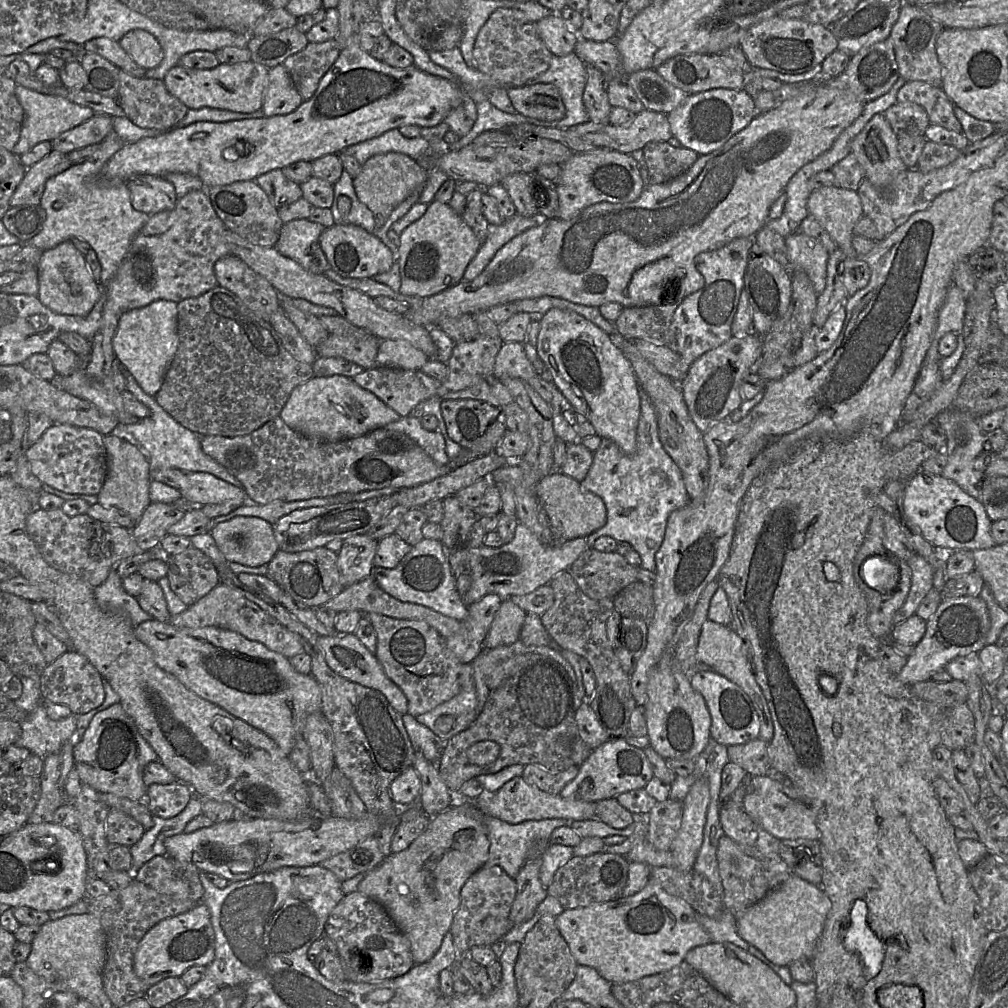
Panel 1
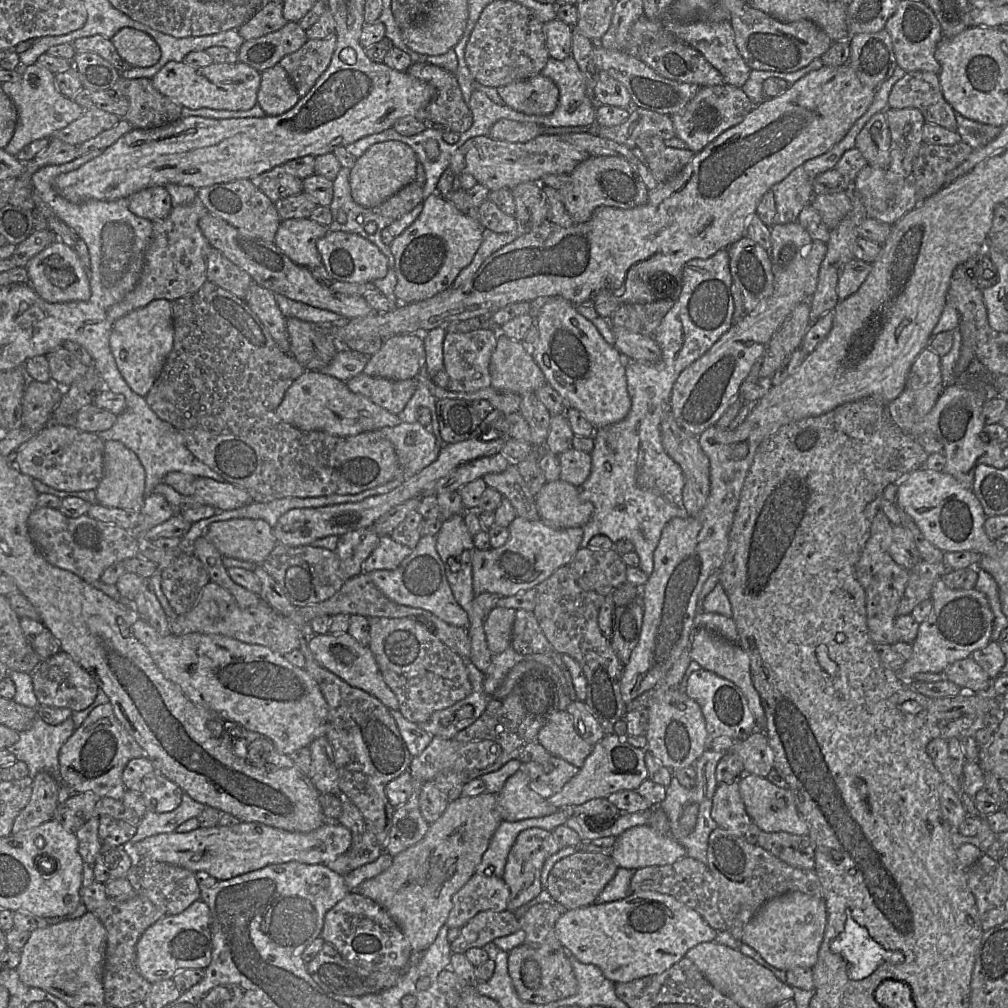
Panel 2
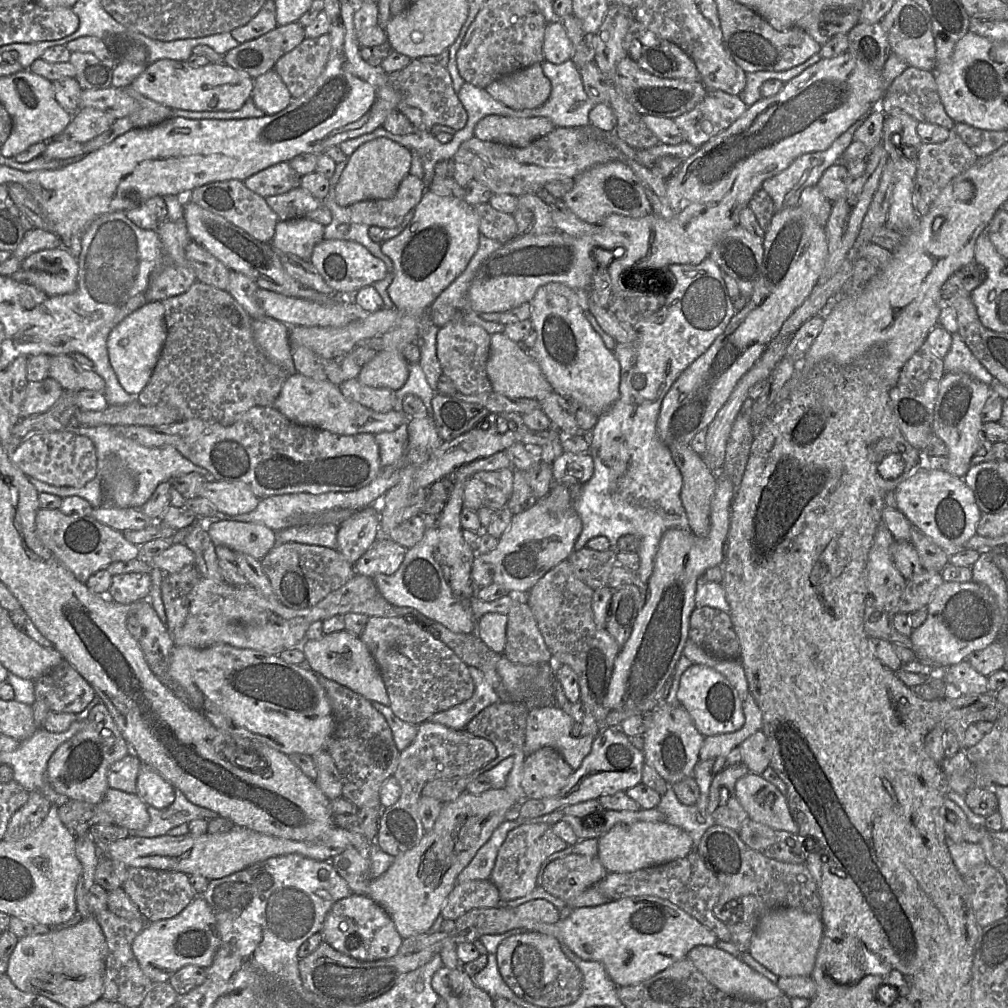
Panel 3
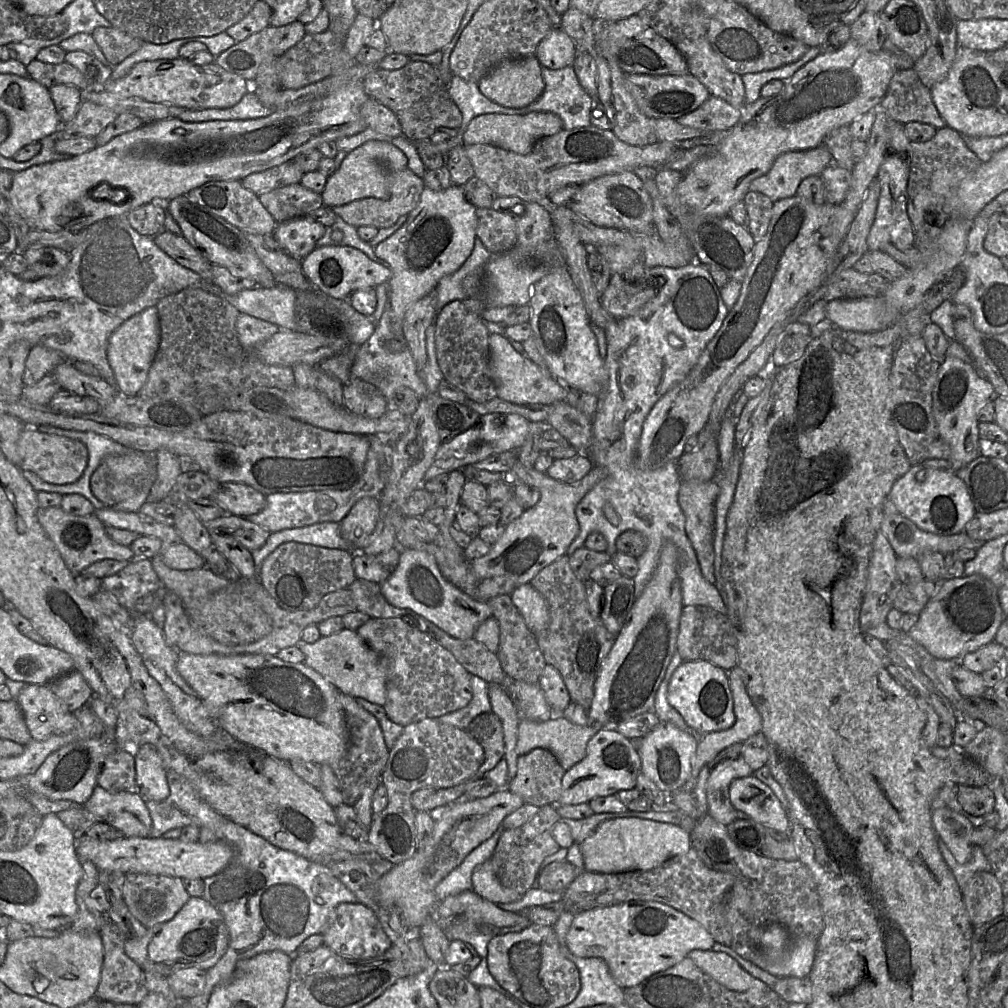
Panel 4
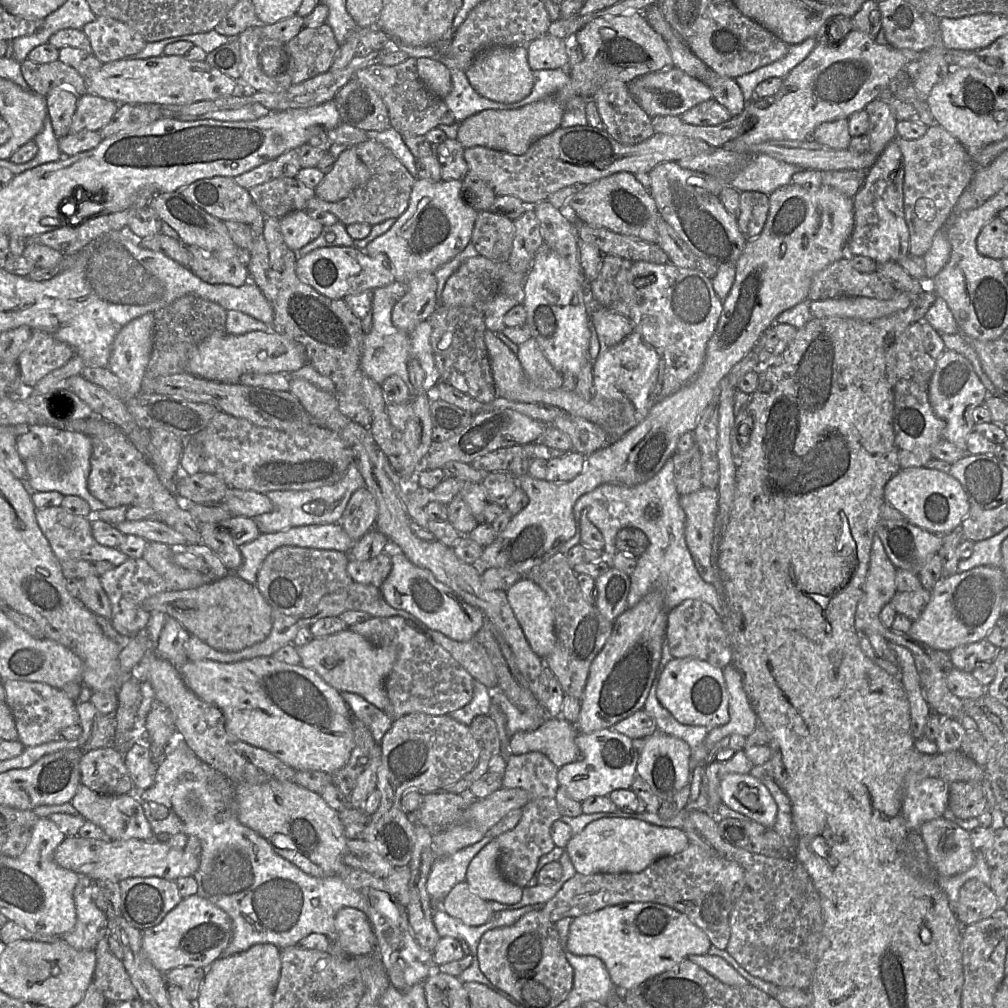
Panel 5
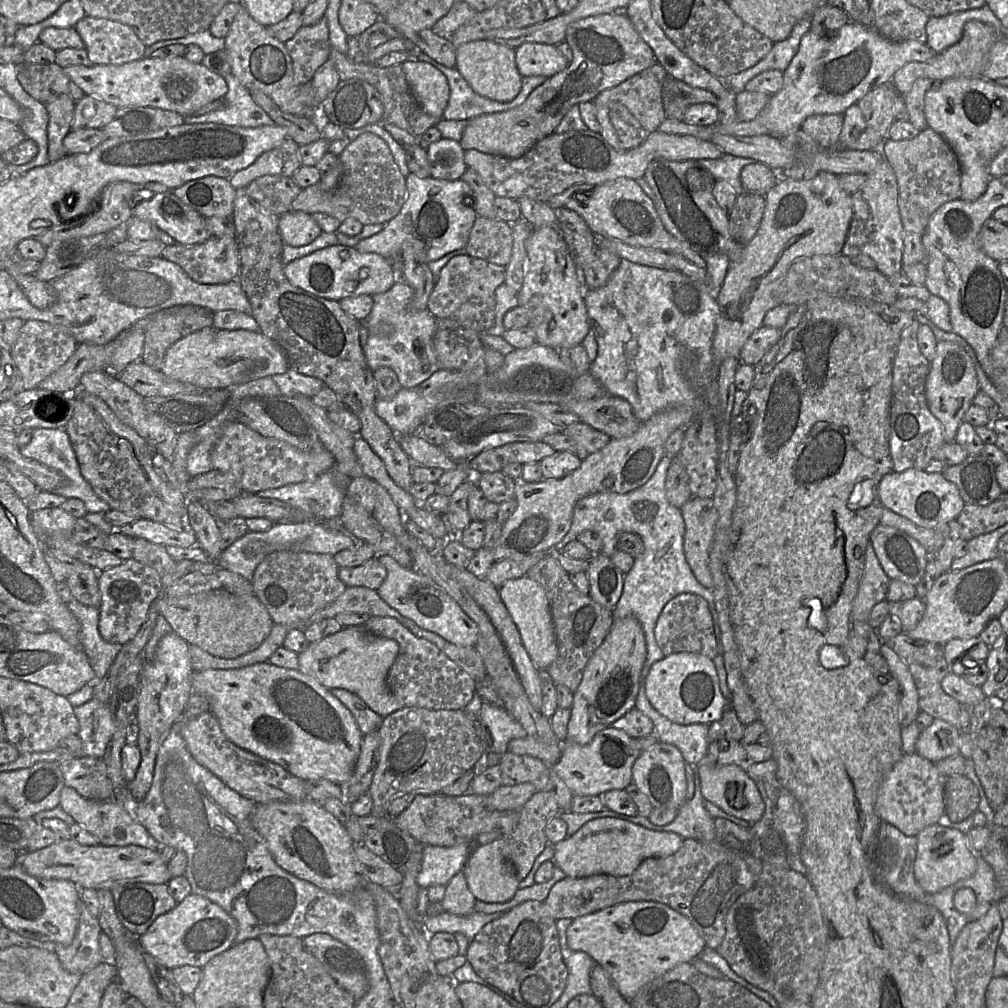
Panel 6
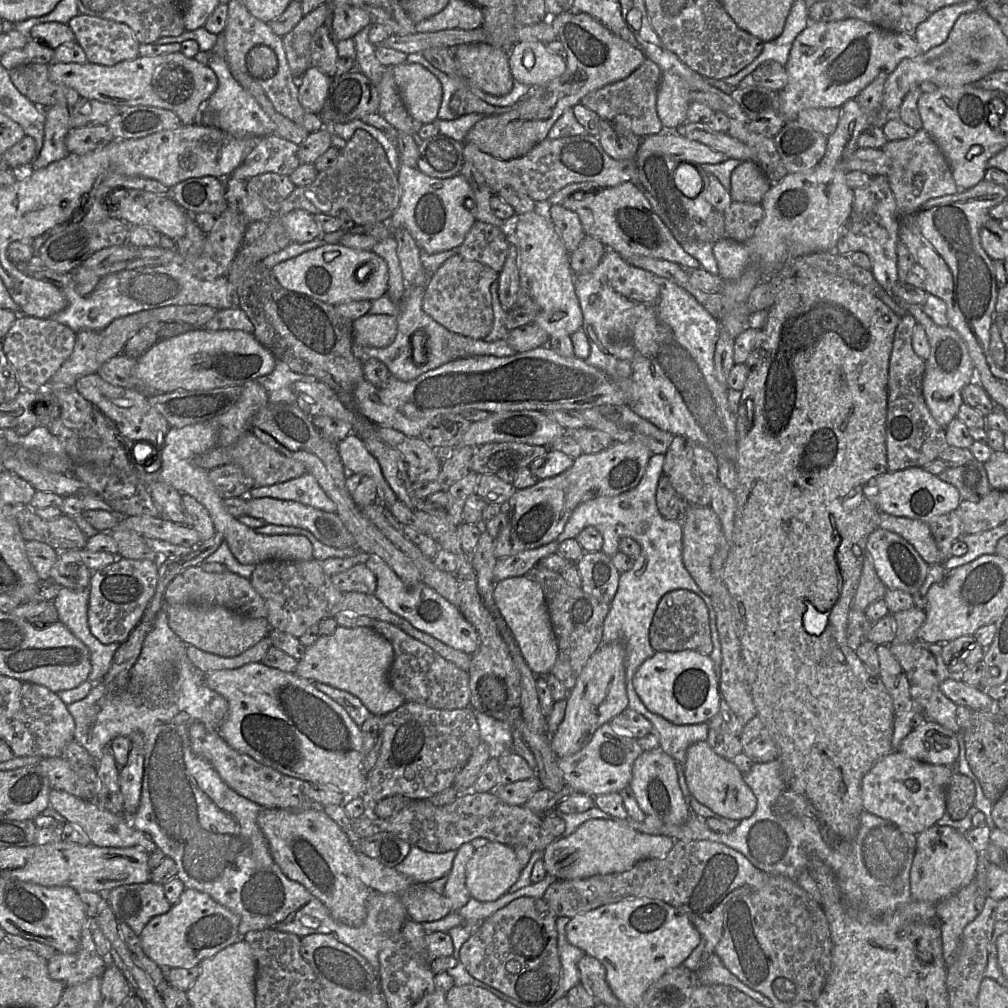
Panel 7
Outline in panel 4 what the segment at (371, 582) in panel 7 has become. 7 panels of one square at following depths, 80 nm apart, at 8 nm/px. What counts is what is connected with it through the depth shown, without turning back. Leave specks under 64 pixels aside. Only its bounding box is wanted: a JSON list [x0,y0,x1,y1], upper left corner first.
[352,546,400,584]

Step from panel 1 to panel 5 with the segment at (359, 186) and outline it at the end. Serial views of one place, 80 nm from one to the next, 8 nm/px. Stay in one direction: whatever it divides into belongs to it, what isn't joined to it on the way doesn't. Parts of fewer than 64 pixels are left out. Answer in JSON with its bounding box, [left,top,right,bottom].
[315,147,370,202]

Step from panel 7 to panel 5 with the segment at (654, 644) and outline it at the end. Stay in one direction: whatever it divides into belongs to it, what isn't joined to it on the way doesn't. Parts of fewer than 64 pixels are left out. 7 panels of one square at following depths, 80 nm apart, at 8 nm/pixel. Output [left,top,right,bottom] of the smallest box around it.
[665,599,733,669]

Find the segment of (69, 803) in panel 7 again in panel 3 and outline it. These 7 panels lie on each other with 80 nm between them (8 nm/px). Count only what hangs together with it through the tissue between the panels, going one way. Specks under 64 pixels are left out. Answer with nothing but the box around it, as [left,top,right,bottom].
[100,787,150,833]

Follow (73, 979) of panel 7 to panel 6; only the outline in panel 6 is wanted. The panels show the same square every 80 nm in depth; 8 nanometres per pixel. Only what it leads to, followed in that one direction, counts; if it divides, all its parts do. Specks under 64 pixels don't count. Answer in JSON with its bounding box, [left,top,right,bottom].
[54,900,103,975]

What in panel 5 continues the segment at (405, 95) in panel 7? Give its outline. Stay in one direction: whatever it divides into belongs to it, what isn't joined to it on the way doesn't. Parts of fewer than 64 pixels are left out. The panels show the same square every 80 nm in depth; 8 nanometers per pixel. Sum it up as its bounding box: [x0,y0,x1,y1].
[417,58,452,99]

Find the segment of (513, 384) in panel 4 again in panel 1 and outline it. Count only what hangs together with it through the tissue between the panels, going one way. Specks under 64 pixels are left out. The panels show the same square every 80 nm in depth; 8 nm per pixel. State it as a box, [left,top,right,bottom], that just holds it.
[493,342,538,381]

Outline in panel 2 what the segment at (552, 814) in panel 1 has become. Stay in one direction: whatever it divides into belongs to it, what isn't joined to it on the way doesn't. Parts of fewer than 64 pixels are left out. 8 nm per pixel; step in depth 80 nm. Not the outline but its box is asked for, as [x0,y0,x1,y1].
[497,769,559,821]

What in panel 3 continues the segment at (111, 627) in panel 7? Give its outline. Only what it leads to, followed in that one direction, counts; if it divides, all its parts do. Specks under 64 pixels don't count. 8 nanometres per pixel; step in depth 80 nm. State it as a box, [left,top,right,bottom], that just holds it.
[108,573,151,605]

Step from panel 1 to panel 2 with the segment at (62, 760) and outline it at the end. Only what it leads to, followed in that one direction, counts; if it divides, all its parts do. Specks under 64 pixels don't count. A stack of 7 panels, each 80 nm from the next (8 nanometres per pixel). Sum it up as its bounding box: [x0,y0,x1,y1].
[12,772,60,833]

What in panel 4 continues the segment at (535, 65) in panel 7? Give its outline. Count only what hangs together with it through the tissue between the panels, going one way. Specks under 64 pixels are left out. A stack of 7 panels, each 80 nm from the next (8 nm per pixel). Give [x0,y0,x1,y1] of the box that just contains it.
[534,27,576,69]

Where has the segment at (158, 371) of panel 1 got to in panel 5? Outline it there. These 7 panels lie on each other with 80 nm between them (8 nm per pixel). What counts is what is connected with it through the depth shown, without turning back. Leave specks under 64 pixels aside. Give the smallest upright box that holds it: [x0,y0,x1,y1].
[109,313,154,395]

